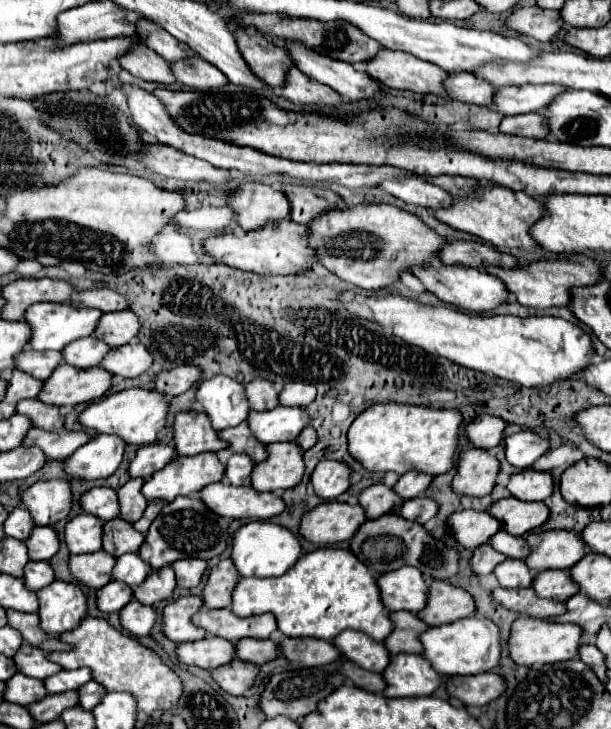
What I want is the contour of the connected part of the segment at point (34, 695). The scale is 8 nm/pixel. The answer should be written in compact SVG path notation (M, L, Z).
M15 673L11 679L7 679L3 691L3 699L17 705L29 705L41 701L45 695L47 691L43 689L43 683L39 679L23 677L21 673Z

